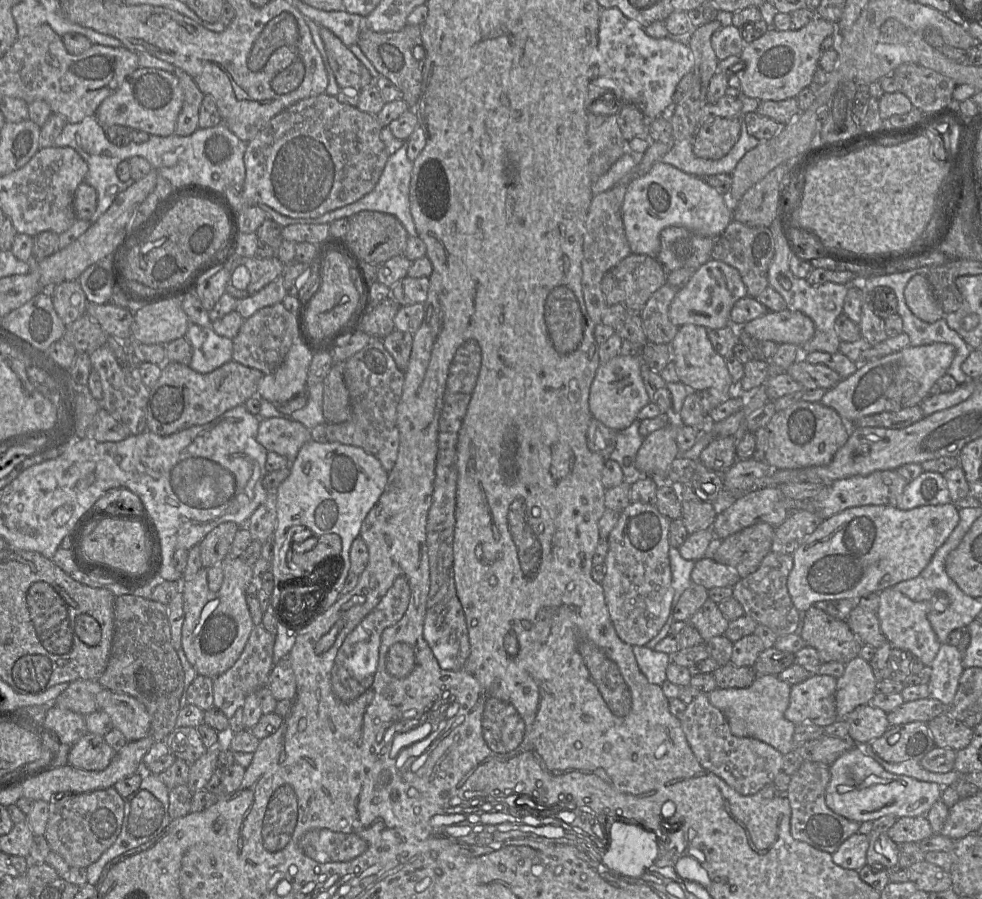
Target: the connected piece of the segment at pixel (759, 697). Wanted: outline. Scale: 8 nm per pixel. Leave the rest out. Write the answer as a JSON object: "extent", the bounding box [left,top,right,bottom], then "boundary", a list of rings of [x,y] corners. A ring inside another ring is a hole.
{"extent":[709,675,796,755],"boundary":[[[758,675],[751,686],[748,688],[717,688],[709,693],[710,703],[718,708],[726,717],[731,733],[736,737],[748,737],[758,739],[776,749],[782,755],[794,751],[795,743],[793,735],[796,725],[788,721],[784,713],[789,706],[791,686],[785,683],[775,675]]]}

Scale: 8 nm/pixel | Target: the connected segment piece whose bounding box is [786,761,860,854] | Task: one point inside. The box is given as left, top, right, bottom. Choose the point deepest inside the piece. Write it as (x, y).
(812, 821)

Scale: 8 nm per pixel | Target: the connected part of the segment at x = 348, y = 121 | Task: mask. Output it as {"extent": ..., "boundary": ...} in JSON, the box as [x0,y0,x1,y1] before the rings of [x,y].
{"extent":[241,93,390,218],"boundary":[[[323,93],[301,100],[274,116],[265,128],[263,128],[252,140],[247,142],[244,154],[246,175],[243,186],[241,187],[242,196],[250,206],[265,204],[278,213],[291,218],[316,218],[352,204],[363,198],[376,187],[390,156],[381,139],[382,128],[376,115],[363,112],[356,106],[354,107],[349,104],[341,103],[336,96]]]}

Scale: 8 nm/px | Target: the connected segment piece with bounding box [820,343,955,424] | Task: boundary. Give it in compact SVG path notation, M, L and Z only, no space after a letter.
M947 343L908 346L900 351L859 365L857 371L828 389L820 403L834 409L848 424L882 412L919 405L936 381L946 374L955 357L955 347Z

